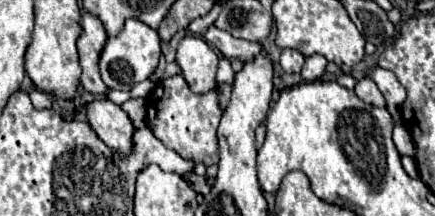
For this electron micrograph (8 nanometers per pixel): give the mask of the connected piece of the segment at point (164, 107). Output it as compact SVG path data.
M182 75L160 81L146 97L146 121L154 137L160 139L168 149L174 149L182 159L204 163L206 167L218 163L216 127L220 123L220 117L222 109L216 90L205 94L192 93Z

